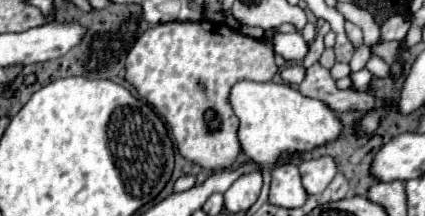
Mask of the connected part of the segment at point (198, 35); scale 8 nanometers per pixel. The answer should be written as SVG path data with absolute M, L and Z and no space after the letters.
M213 21L163 23L147 29L129 51L125 69L127 69L125 79L137 89L139 97L165 119L173 139L179 145L181 155L187 161L197 163L207 171L221 171L231 167L241 153L241 143L237 137L239 119L233 113L233 107L229 105L231 87L245 79L265 83L271 81L279 71L275 65L273 49L267 43L247 37L227 27L225 23L213 23Z

